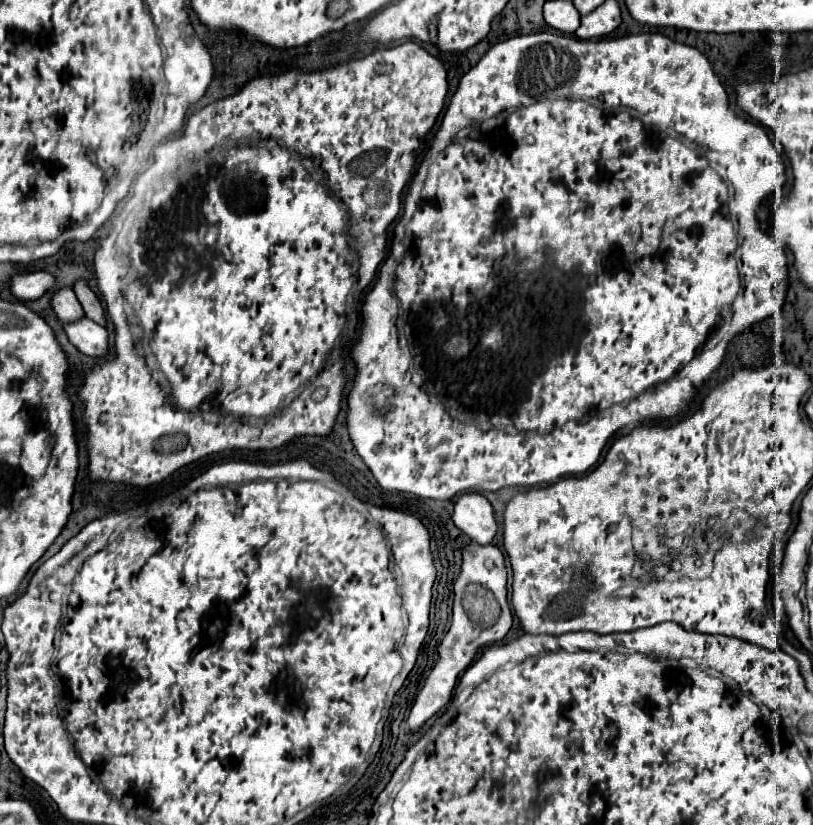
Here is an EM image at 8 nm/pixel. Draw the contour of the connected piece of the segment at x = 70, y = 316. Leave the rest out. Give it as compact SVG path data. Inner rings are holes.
M69 288L59 290L59 292L53 296L51 306L53 306L55 314L59 316L59 320L61 320L63 324L77 322L77 320L81 320L81 318L85 316L83 306L79 304L79 300L77 300L75 292L73 292L73 290L69 290Z

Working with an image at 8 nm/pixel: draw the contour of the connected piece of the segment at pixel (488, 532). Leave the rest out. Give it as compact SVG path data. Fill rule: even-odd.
M475 492L461 494L457 498L453 510L453 522L475 544L491 544L493 536L497 534L493 506L485 496Z

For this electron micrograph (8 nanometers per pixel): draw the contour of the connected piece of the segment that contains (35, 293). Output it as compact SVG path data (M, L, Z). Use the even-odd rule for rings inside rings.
M31 272L31 274L19 274L11 282L11 294L17 300L37 300L45 292L53 290L55 286L55 276L49 272Z

